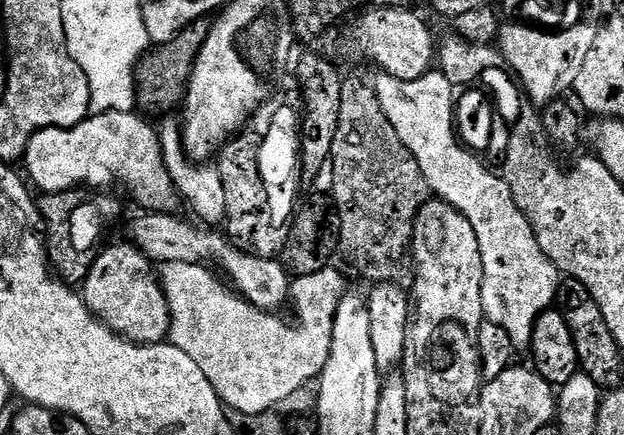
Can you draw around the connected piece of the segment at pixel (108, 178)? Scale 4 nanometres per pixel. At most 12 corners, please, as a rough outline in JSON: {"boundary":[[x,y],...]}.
{"boundary":[[97,113],[43,129],[22,158],[41,194],[132,192],[175,210],[160,135],[143,116]]}

